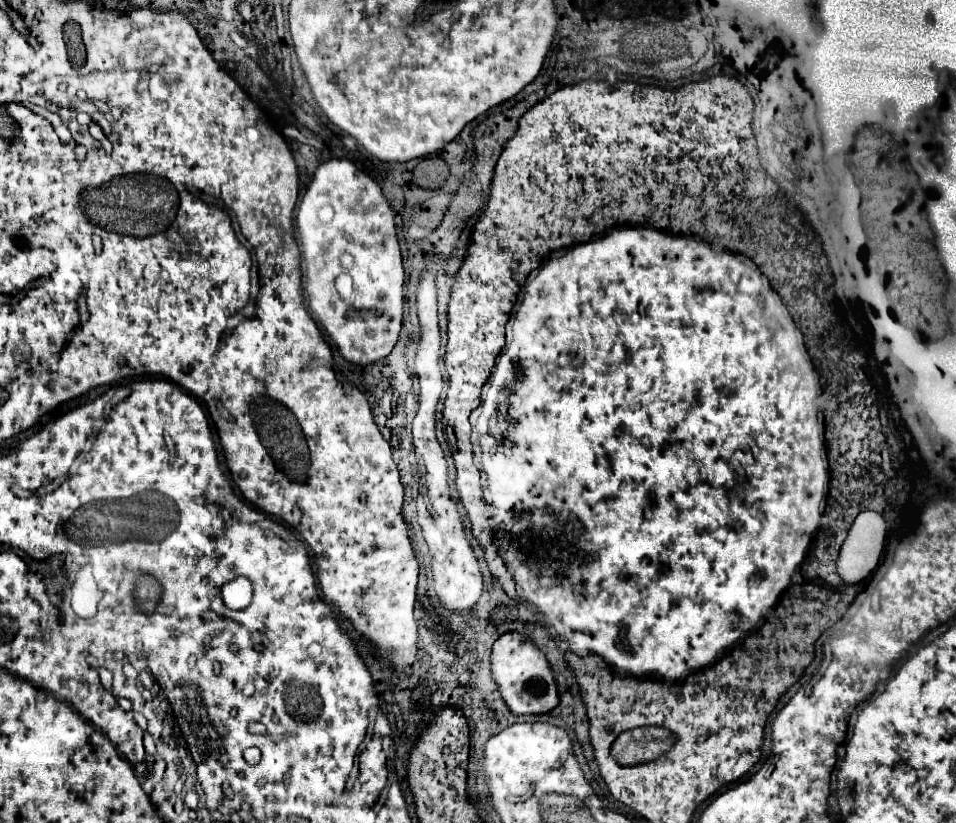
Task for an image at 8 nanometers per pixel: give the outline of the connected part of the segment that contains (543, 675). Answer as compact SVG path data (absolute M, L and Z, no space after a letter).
M519 632L503 634L491 652L491 676L493 682L499 686L501 698L505 700L507 708L515 714L545 714L559 704L557 684L553 680L551 668L547 664L545 654L529 640L529 636Z

